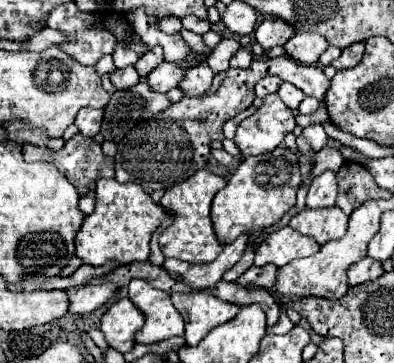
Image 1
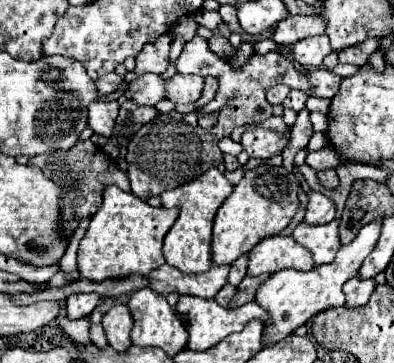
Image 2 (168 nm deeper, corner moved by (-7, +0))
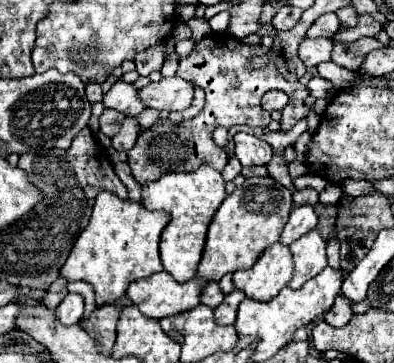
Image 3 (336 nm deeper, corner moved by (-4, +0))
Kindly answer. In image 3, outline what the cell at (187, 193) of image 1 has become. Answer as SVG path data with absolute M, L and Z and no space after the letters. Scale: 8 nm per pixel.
M200 167L192 173L168 173L160 177L158 181L146 183L142 187L142 199L144 199L146 209L168 211L172 217L172 221L166 225L166 229L161 234L159 244L164 269L178 283L194 279L198 263L202 259L208 225L216 209L220 207L220 203L226 199L222 175L212 167Z

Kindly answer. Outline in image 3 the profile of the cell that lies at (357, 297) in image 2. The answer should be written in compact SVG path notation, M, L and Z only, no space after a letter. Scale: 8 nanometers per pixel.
M338 295L336 301L334 301L334 307L324 315L326 323L334 325L334 327L342 327L350 321L352 317L352 301L346 297L346 295Z

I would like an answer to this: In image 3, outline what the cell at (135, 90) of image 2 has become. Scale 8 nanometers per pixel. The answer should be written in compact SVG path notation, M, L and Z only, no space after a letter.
M116 81L112 85L112 89L104 95L102 99L104 107L116 109L124 115L140 115L140 111L144 111L144 103L138 97L138 89L134 87L134 83L124 83L124 81Z

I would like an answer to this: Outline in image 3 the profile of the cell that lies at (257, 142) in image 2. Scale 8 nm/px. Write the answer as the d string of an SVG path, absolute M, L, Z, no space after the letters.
M236 133L234 135L236 143L236 159L242 165L266 165L272 159L272 147L248 133Z

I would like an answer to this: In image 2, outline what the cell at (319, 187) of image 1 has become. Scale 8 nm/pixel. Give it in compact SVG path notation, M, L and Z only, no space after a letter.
M309 191L307 197L309 197L309 203L307 203L307 213L305 213L303 223L325 225L335 219L335 205L331 203L331 199L327 199L319 191Z

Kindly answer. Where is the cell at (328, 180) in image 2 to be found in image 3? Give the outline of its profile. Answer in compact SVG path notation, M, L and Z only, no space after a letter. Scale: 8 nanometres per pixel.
M306 187L302 191L296 191L294 193L294 205L316 205L318 203L318 191L312 189L312 187Z

